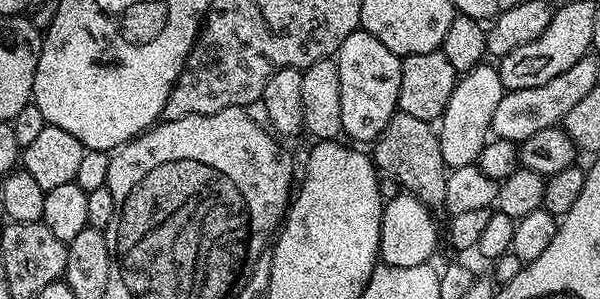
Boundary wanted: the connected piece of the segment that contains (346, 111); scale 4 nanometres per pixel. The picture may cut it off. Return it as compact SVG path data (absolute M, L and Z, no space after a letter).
M356 30L339 45L335 60L339 71L339 104L340 116L342 118L342 132L350 135L352 142L357 145L372 144L383 133L383 129L391 121L391 117L397 114L399 108L399 81L401 80L402 56L396 55L383 41L371 37L371 33L363 30Z

